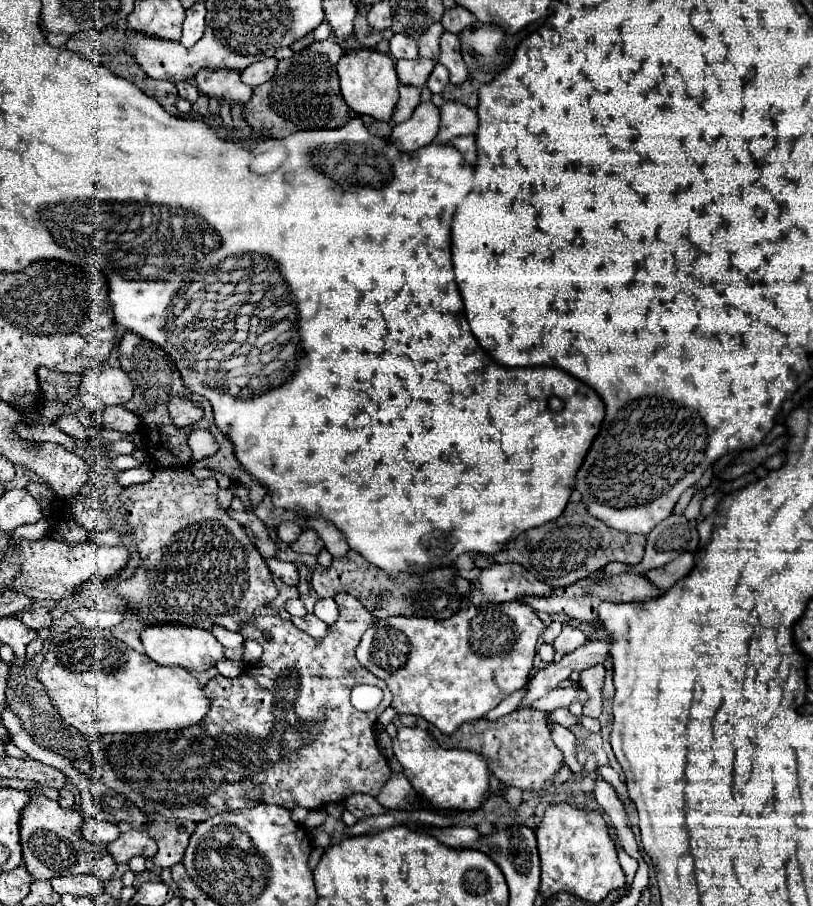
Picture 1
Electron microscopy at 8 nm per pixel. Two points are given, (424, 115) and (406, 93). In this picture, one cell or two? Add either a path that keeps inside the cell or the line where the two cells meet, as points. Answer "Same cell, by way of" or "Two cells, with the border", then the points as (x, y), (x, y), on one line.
Two cells, with the border (396, 124), (403, 123), (404, 121), (410, 119), (412, 113), (414, 113), (416, 107), (418, 107), (418, 105), (421, 102)

